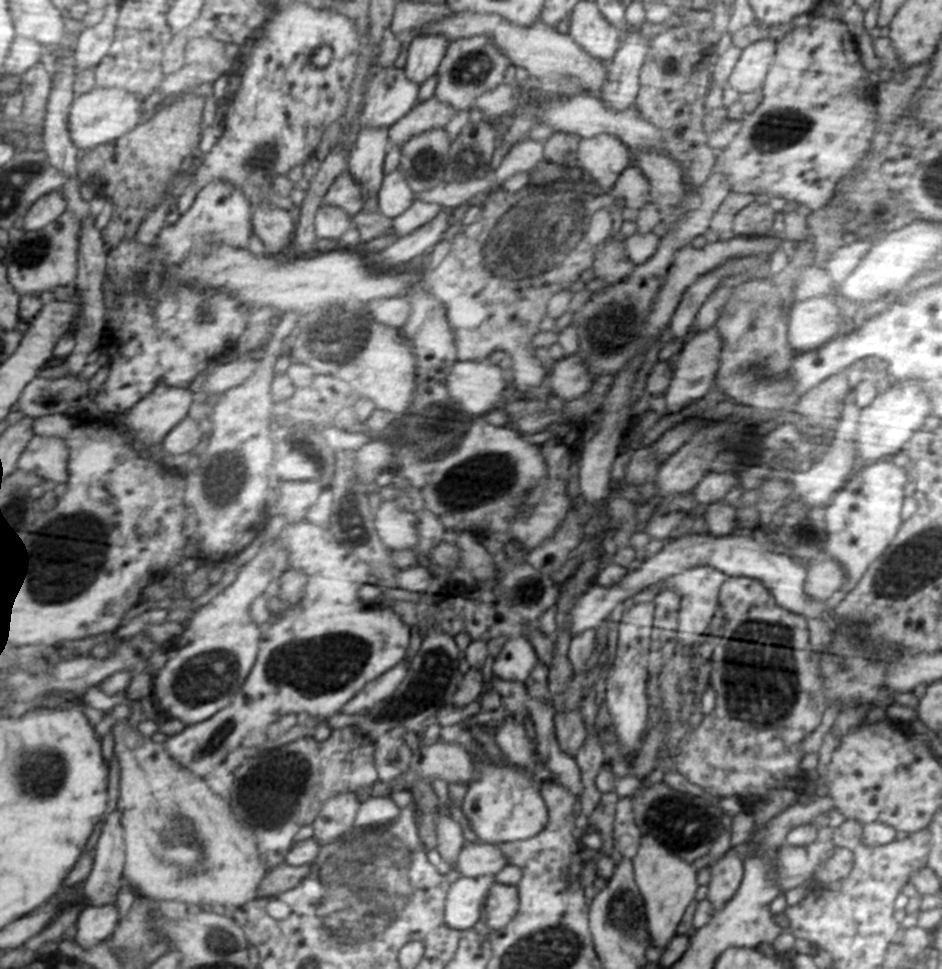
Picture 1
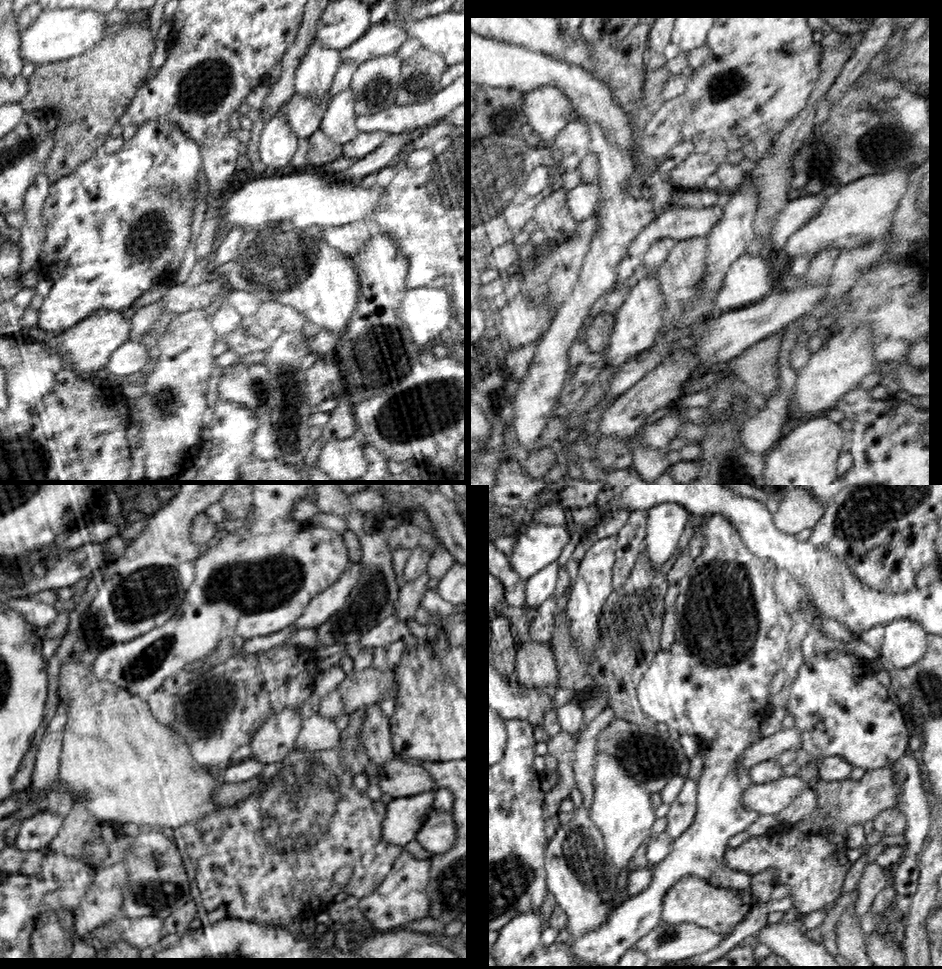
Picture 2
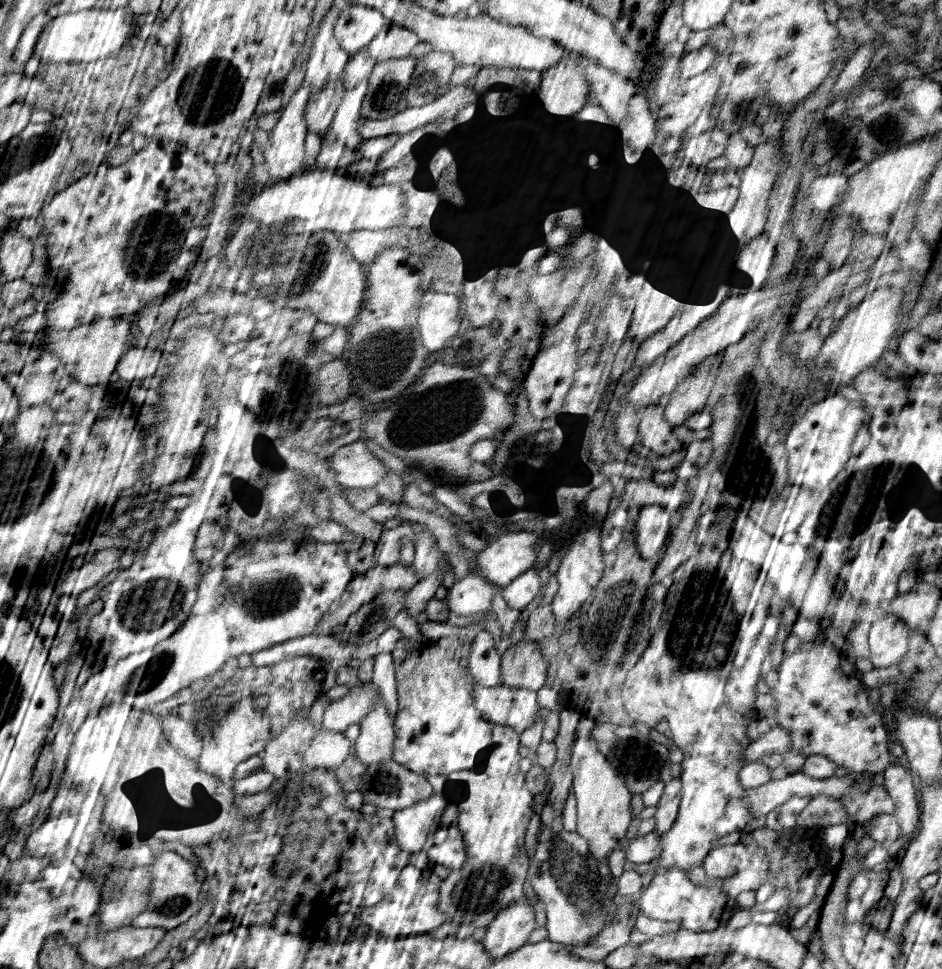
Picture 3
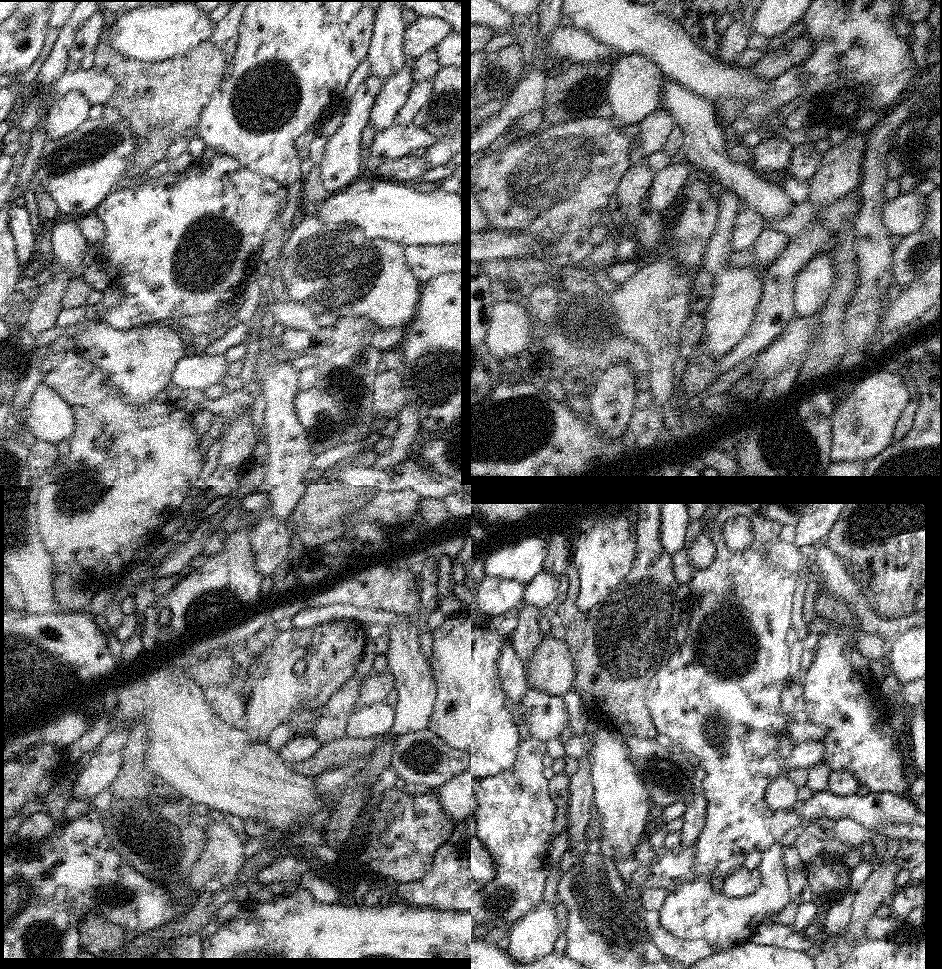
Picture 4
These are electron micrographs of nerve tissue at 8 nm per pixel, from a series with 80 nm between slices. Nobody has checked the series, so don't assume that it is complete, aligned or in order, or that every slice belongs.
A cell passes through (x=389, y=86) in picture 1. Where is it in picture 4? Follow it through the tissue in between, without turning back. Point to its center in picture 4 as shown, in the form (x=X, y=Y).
(x=427, y=32)

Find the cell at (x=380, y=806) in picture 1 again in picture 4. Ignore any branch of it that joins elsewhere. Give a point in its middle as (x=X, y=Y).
(x=375, y=720)

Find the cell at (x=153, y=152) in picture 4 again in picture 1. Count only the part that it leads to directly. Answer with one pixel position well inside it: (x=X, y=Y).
(x=131, y=171)

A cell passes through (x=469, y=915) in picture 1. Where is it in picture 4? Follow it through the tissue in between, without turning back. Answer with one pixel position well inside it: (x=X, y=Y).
(x=458, y=798)

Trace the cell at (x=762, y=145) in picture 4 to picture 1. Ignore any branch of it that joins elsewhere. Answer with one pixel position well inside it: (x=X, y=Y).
(x=754, y=221)

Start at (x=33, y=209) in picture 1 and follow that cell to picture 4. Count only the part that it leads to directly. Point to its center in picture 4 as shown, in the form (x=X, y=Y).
(x=68, y=112)

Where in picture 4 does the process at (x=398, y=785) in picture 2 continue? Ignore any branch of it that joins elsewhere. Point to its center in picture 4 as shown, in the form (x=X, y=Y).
(x=422, y=757)

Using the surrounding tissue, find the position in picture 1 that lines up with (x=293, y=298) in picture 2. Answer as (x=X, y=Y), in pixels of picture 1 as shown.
(x=350, y=372)

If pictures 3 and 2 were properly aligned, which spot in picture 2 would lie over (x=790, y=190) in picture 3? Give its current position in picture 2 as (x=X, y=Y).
(x=776, y=208)

